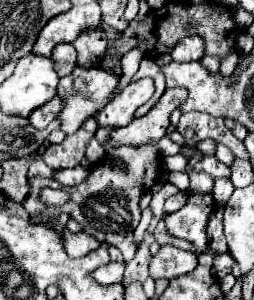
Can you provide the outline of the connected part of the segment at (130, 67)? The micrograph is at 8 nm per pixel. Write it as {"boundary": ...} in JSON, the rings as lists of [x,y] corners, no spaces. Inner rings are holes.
{"boundary":[[[141,46],[132,49],[123,56],[121,59],[123,74],[119,79],[119,84],[117,84],[117,90],[115,90],[113,98],[115,98],[117,94],[121,94],[121,90],[124,90],[124,88],[130,84],[133,76],[138,71],[140,62],[144,56],[145,53],[142,51]]]}

